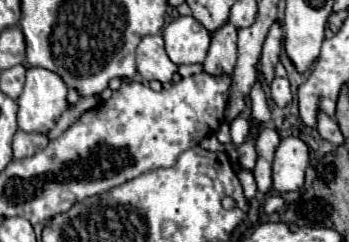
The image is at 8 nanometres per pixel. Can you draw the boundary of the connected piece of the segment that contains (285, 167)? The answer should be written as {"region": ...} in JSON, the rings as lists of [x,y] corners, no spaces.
{"region":[[[282,138],[274,156],[274,190],[284,194],[302,188],[308,162],[308,146],[300,138]]]}

